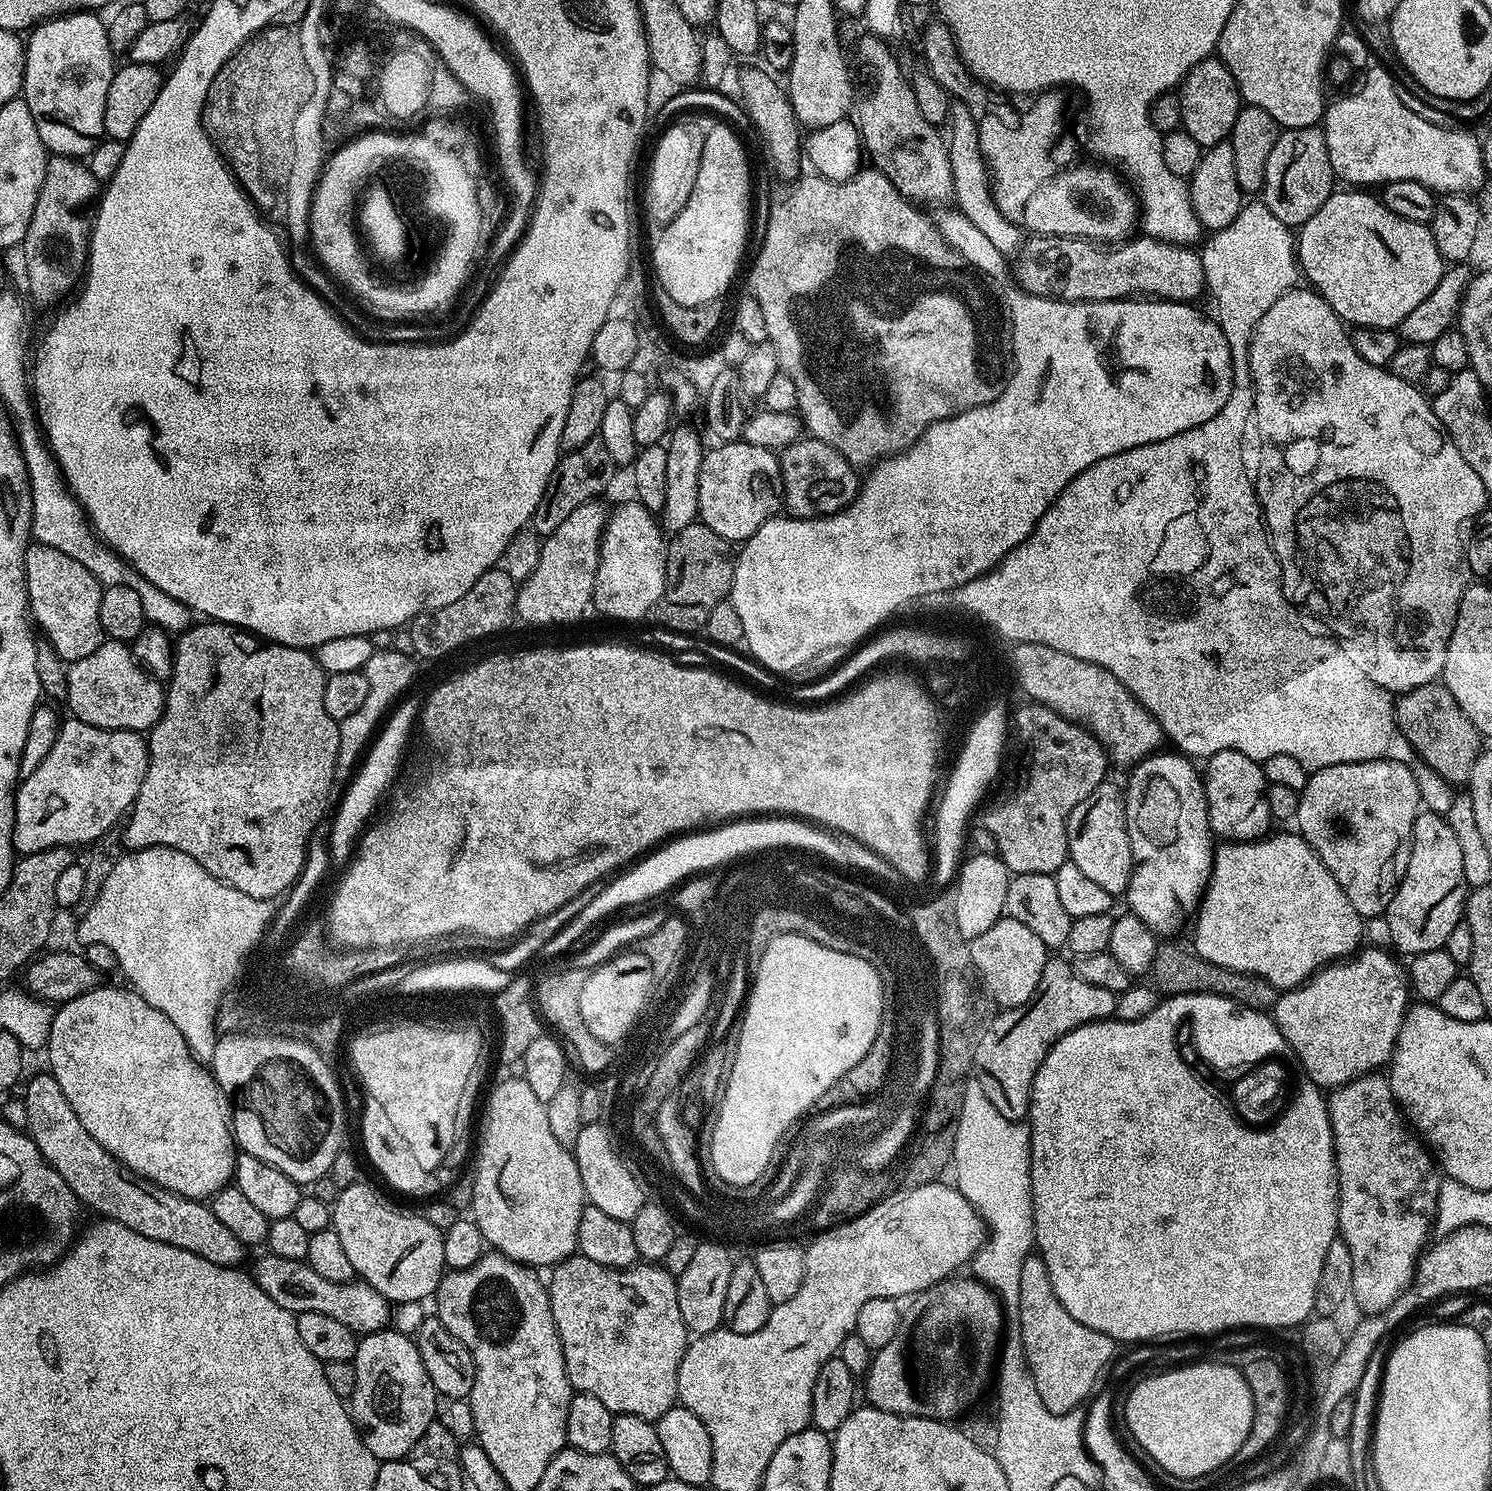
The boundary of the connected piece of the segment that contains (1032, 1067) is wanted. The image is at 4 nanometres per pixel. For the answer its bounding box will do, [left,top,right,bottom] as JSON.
[974,958,1117,1121]

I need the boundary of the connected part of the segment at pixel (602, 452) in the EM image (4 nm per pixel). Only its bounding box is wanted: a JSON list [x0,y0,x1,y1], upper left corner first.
[530,438,618,538]

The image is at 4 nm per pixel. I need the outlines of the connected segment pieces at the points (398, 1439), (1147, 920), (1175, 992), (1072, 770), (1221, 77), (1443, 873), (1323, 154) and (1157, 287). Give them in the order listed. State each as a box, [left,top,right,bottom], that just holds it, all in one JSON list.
[[350,1326,438,1462],[1124,750,1214,938],[1150,942,1278,1012],[982,702,1110,874],[1179,58,1242,149],[1386,810,1469,956],[1262,127,1334,226],[1014,234,1206,302]]

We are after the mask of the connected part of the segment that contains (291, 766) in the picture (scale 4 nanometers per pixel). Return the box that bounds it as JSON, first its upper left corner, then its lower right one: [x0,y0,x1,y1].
[122,622,340,900]

